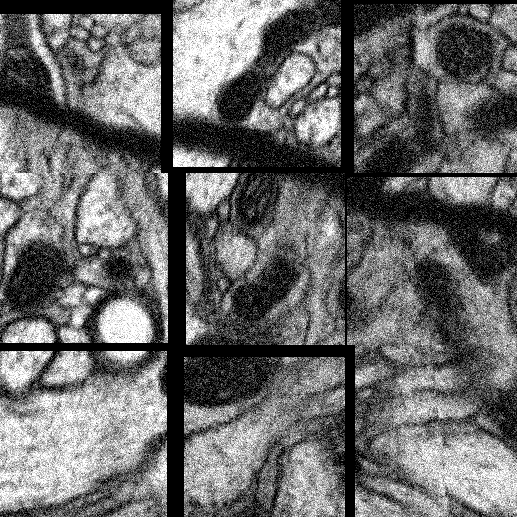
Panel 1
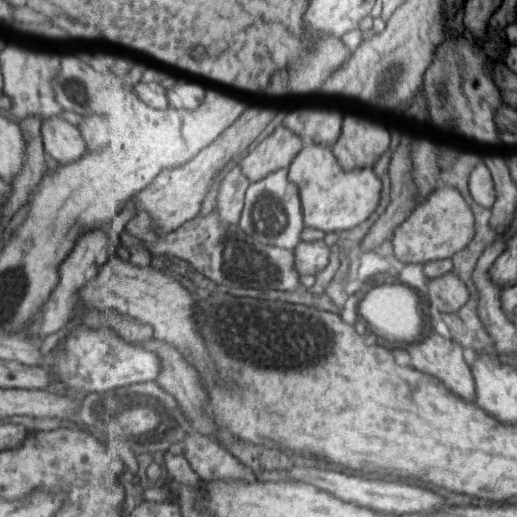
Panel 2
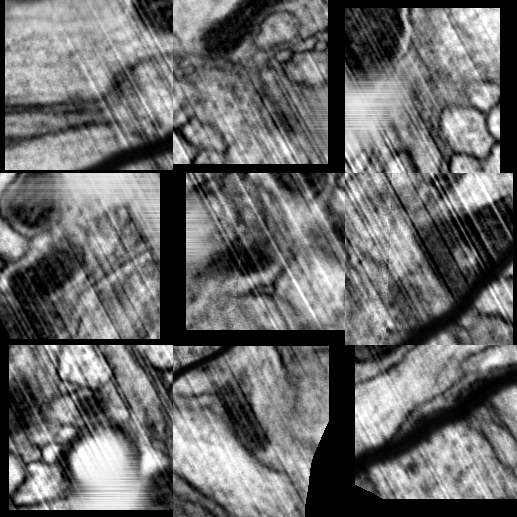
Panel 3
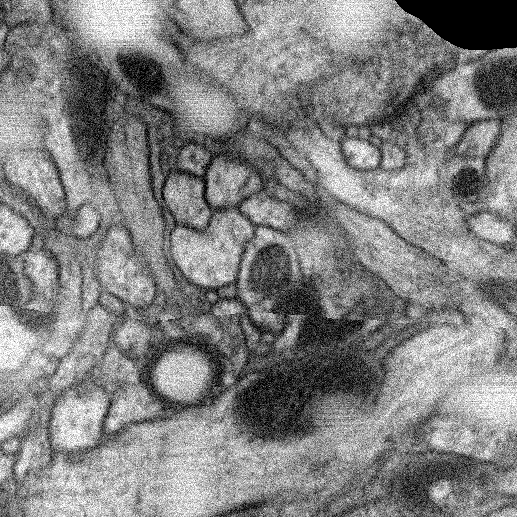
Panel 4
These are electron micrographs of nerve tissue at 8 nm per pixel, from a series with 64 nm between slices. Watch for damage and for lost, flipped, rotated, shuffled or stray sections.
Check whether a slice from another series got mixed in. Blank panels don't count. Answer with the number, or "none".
none

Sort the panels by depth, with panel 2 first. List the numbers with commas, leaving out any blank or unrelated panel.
2, 4, 3, 1

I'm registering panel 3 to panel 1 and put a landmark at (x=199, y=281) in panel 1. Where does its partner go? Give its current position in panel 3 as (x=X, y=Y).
(x=160, y=419)

